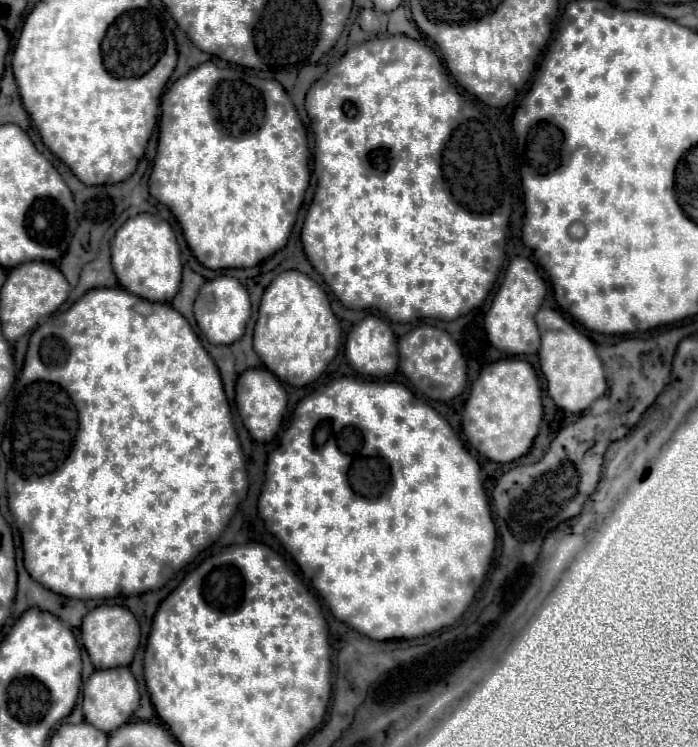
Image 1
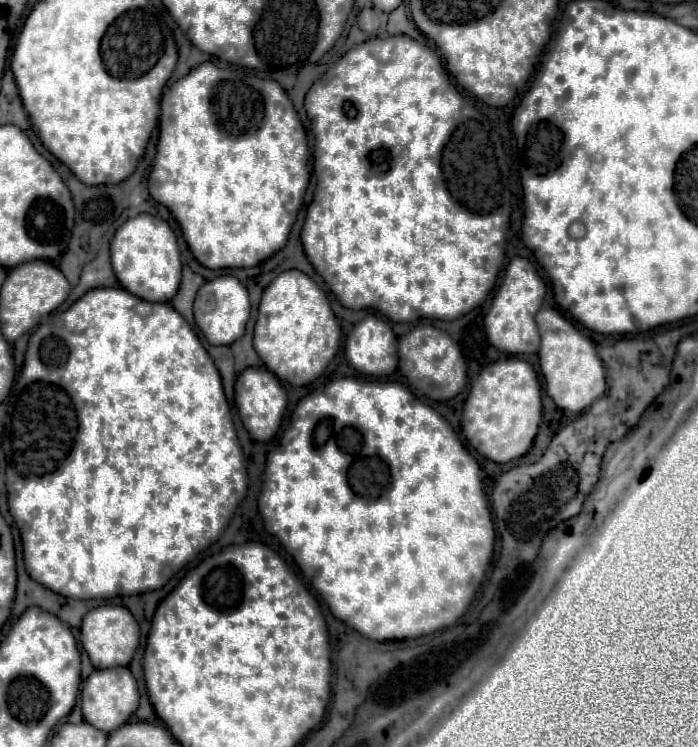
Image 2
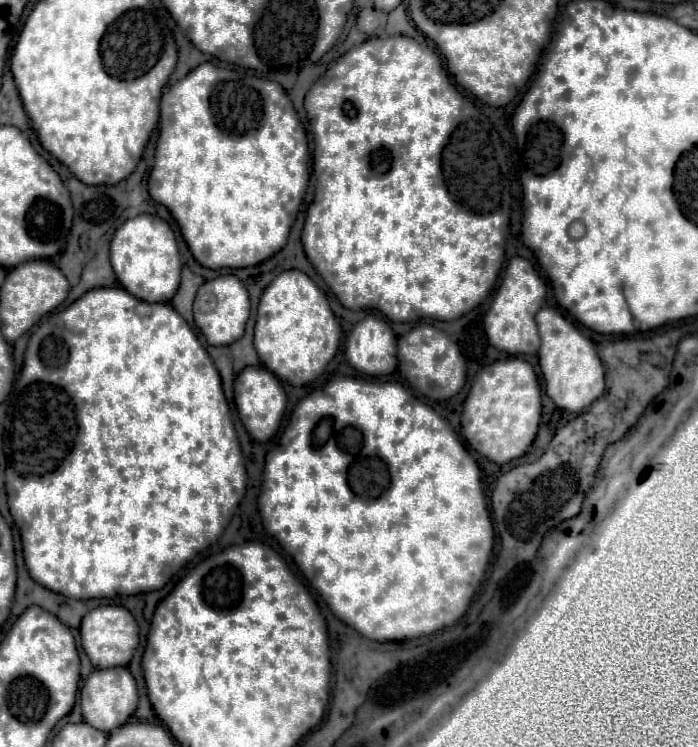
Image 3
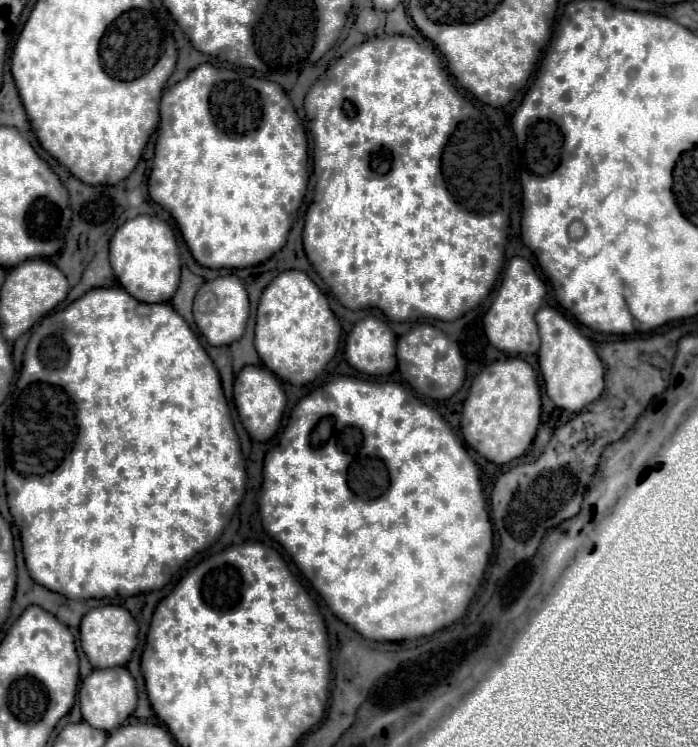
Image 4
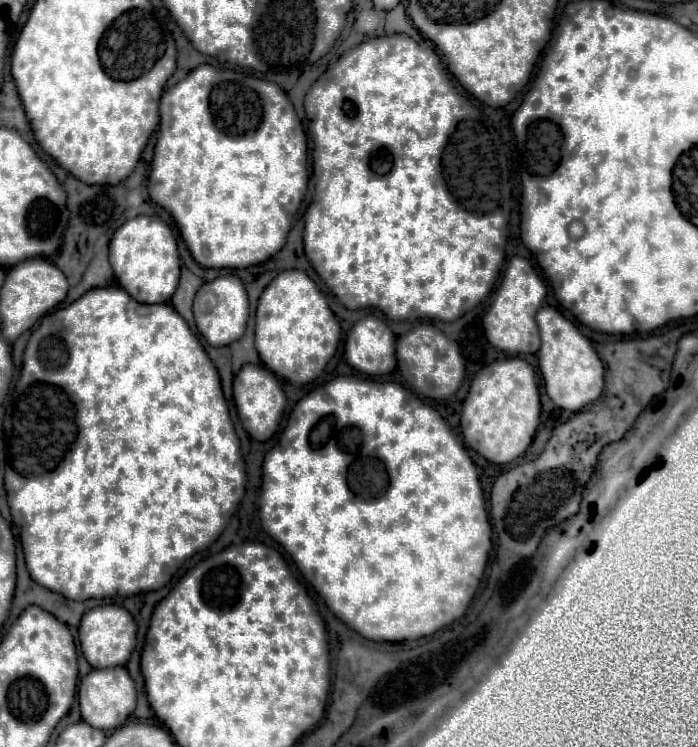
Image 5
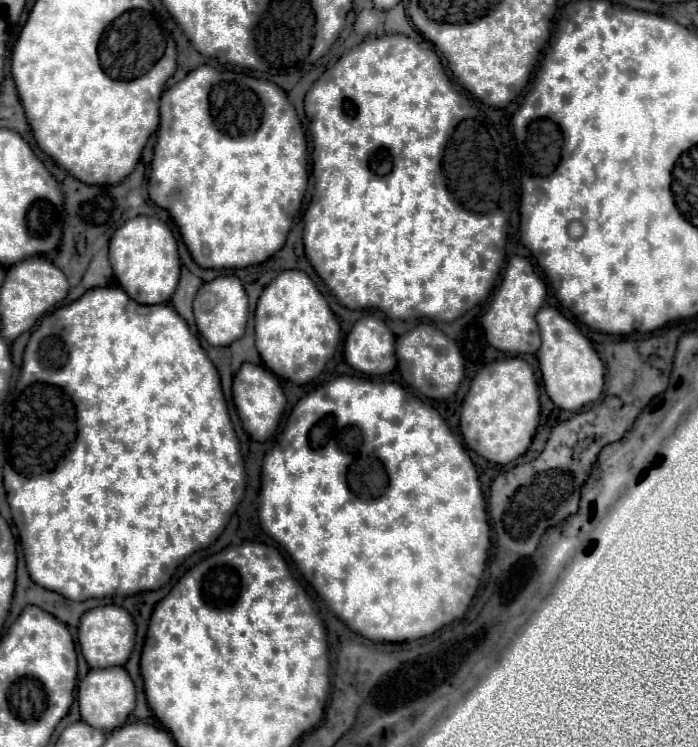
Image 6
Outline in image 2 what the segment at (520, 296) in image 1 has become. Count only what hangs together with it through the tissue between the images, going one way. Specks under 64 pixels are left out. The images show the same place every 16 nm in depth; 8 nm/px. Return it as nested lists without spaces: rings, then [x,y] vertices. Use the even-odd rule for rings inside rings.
[[[512,258],[506,272],[504,280],[492,300],[492,306],[484,318],[484,330],[488,336],[488,342],[508,354],[534,354],[540,348],[540,336],[538,336],[538,326],[534,322],[536,312],[542,306],[546,294],[546,284],[542,278],[536,274],[536,268],[530,260],[526,258]]]

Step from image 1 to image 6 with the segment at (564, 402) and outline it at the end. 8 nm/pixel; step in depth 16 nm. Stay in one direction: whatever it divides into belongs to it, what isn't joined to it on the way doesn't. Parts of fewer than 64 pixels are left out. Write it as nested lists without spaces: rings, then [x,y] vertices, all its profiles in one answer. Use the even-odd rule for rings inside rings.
[[[540,308],[536,314],[536,322],[540,326],[542,346],[538,350],[538,362],[544,378],[544,388],[550,400],[564,410],[580,410],[586,404],[592,404],[600,398],[604,388],[604,364],[592,348],[590,340],[576,328],[572,320],[568,320],[558,308]]]

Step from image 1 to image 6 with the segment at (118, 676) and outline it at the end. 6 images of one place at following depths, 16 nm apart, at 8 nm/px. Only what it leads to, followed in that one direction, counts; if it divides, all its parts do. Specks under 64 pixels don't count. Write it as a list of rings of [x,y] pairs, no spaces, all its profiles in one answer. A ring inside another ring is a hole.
[[[122,666],[116,668],[102,668],[102,670],[90,670],[80,682],[78,682],[78,706],[80,716],[84,722],[92,724],[92,728],[100,730],[114,730],[122,726],[128,718],[128,714],[134,710],[136,690],[134,682],[130,680],[128,672]]]

